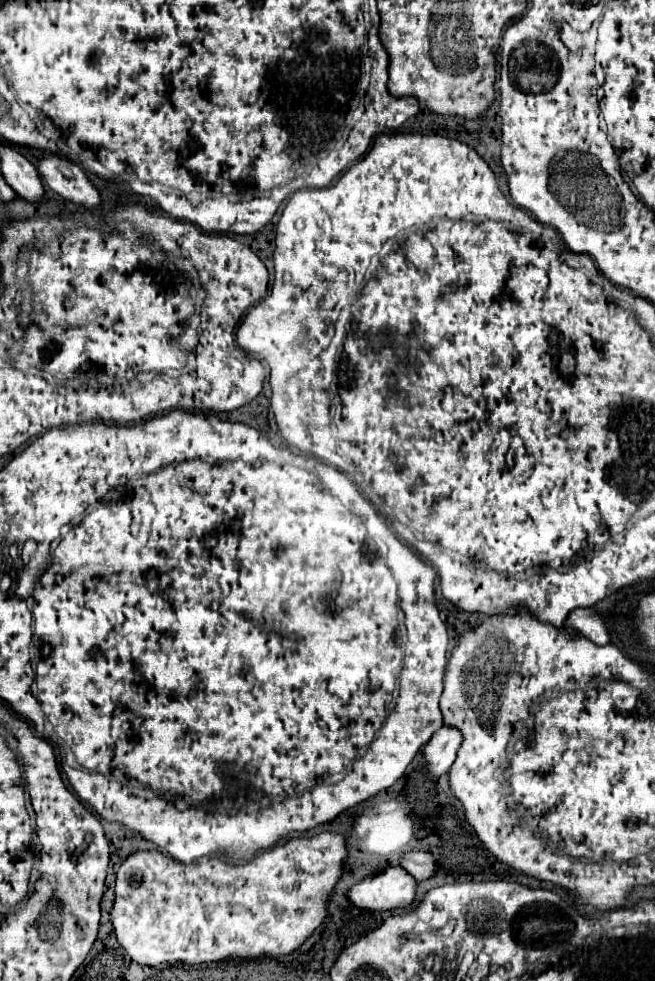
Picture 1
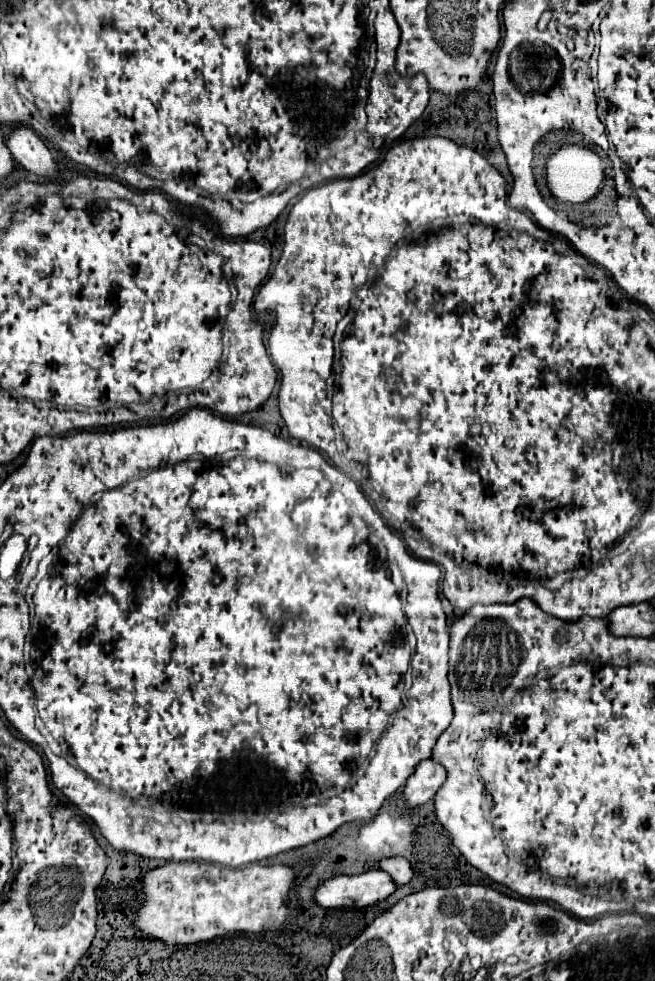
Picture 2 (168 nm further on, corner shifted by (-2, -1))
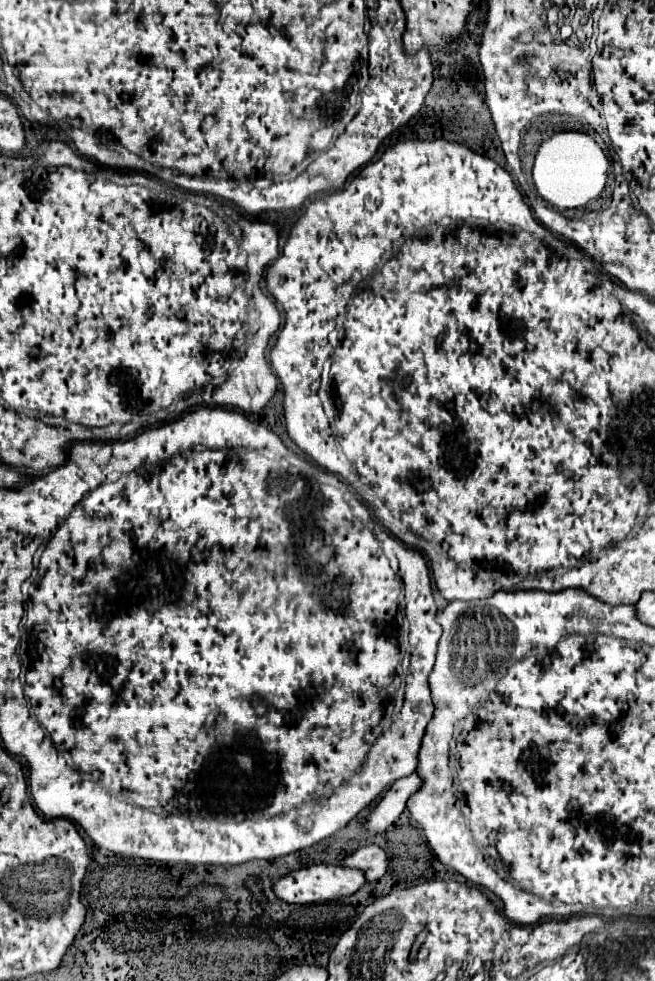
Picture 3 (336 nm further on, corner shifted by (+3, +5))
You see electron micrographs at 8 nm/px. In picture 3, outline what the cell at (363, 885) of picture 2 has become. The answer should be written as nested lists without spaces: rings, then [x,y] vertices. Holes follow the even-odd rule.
[[[316,864],[316,866],[294,870],[288,876],[280,878],[274,884],[274,892],[284,902],[308,904],[308,902],[324,902],[324,900],[338,900],[344,896],[352,896],[364,884],[366,884],[366,876],[362,874],[362,870],[354,870],[346,866],[332,866],[332,864]]]

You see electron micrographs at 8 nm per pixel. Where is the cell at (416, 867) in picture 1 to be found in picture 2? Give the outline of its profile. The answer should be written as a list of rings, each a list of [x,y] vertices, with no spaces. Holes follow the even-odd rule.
[[[395,856],[393,858],[383,858],[383,860],[379,860],[379,868],[383,872],[387,872],[395,880],[397,886],[407,884],[413,876],[413,870],[411,870],[411,866],[405,858],[395,858]]]

